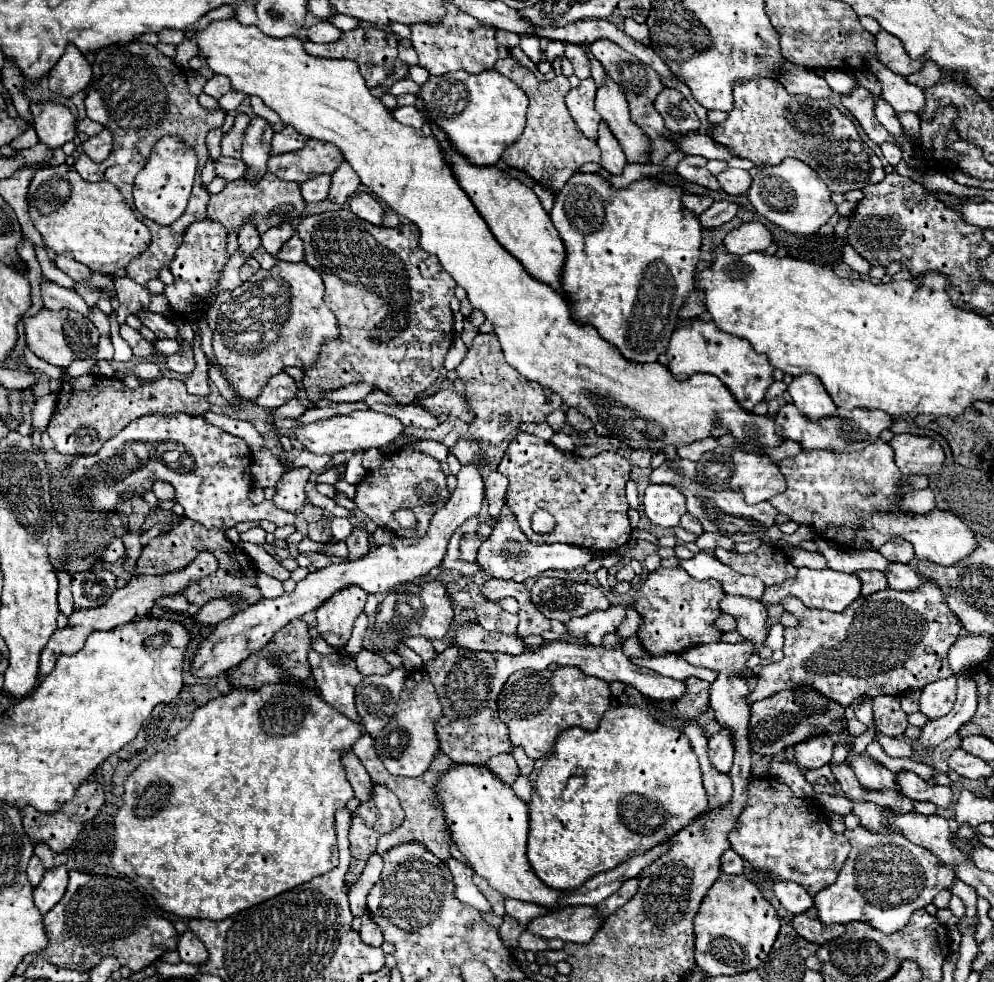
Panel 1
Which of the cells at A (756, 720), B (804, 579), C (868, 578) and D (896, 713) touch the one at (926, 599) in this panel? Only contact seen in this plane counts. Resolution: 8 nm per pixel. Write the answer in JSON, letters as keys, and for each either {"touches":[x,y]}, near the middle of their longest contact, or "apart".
{"A":{"touches":[802,688]},"B":{"touches":[819,608]},"C":{"touches":[874,592]},"D":{"touches":[885,694]}}

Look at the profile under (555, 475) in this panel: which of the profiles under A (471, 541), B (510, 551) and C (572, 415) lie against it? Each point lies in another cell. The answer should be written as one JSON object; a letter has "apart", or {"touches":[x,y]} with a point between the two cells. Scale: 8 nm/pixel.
{"A":"apart","B":{"touches":[546,543]},"C":"apart"}

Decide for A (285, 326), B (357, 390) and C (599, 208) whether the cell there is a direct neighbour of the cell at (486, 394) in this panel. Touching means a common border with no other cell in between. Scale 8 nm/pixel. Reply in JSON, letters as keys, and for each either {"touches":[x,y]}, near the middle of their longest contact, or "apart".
{"A":"apart","B":"apart","C":"apart"}

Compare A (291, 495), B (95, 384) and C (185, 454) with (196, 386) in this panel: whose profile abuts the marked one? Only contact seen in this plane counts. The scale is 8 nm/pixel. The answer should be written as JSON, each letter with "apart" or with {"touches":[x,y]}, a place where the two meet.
{"A":"apart","B":{"touches":[192,393]},"C":"apart"}

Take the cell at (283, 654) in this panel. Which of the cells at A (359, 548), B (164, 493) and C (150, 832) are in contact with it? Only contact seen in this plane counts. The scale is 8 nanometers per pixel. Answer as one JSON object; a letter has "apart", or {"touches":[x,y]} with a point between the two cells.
{"A":"apart","B":"apart","C":{"touches":[275,682]}}

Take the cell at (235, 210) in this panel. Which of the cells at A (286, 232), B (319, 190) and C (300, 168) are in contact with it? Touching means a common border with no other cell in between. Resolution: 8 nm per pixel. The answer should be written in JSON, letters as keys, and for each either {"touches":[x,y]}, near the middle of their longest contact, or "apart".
{"A":{"touches":[279,226]},"B":{"touches":[301,194]},"C":{"touches":[283,179]}}

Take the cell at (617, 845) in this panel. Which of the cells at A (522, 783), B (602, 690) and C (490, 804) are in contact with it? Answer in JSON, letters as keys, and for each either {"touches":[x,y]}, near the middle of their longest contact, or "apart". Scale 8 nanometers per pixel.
{"A":{"touches":[532,788]},"B":{"touches":[572,727]},"C":{"touches":[529,860]}}

